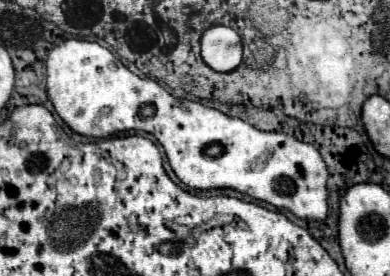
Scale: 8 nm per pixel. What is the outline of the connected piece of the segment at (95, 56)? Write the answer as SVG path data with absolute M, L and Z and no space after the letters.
M70 38L54 46L46 62L46 90L58 116L82 136L106 138L124 130L144 130L154 134L156 140L164 146L176 176L194 190L234 188L242 194L248 194L250 198L290 210L298 218L324 220L328 216L328 166L312 144L300 142L284 132L258 130L240 118L226 116L224 112L202 106L200 102L174 98L158 82L132 74L108 48L96 42Z

